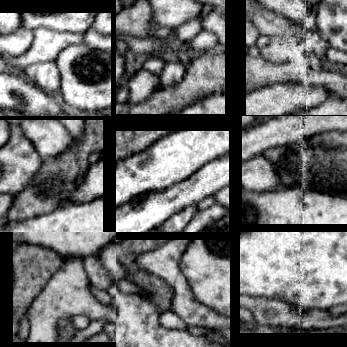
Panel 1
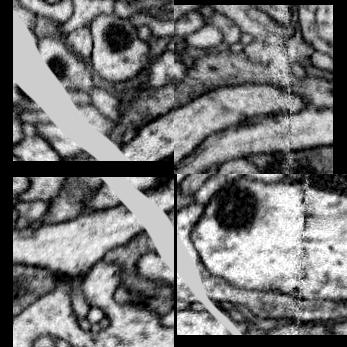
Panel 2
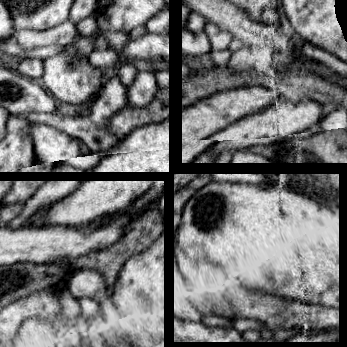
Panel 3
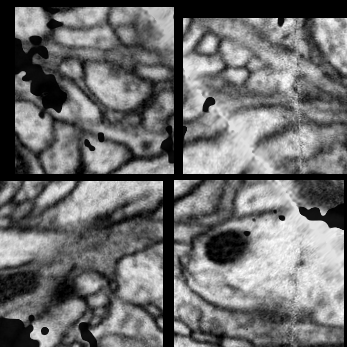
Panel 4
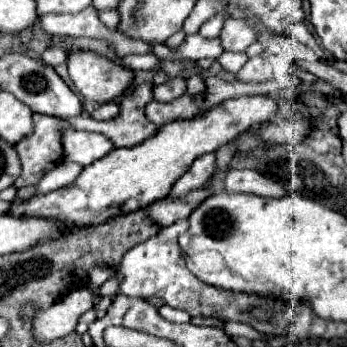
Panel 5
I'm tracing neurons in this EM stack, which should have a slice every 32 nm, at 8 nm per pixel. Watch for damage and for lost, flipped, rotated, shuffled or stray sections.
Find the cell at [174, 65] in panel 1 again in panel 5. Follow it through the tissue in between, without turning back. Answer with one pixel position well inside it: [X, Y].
[176, 87]

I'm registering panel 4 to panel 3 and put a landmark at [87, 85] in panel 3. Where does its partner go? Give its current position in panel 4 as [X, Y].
[136, 92]

